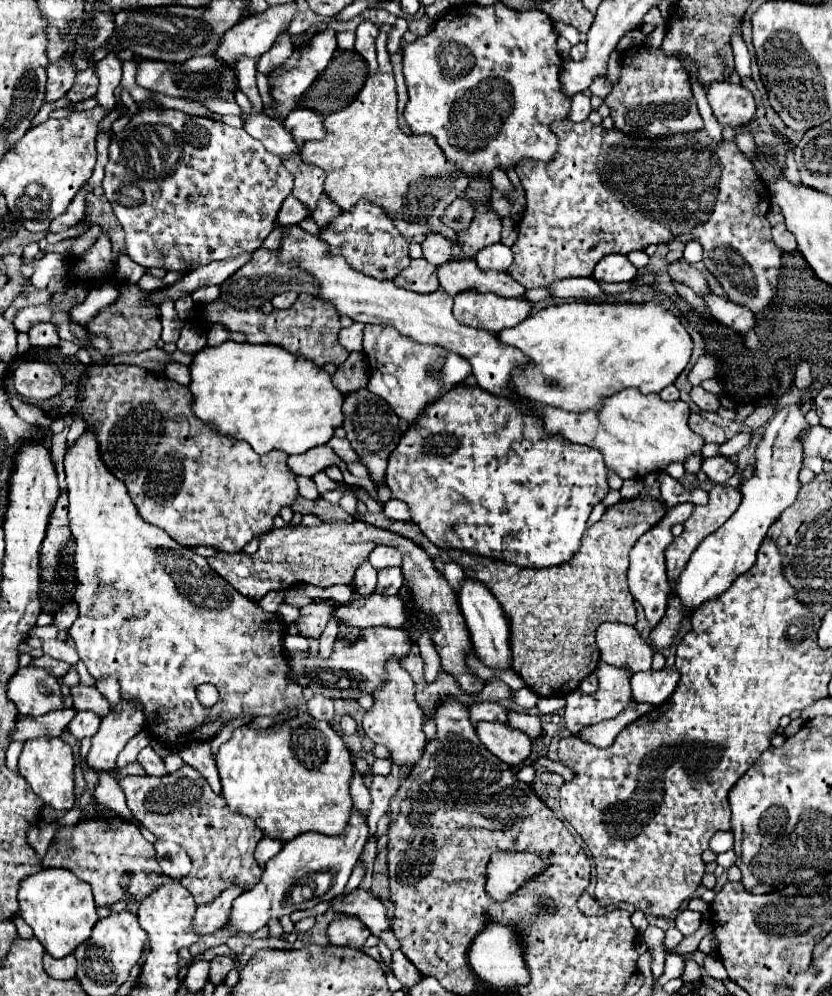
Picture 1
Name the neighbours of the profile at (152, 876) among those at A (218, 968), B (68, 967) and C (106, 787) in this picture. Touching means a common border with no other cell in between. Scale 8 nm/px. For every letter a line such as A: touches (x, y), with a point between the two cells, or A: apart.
A: apart
B: apart
C: touches (124, 819)

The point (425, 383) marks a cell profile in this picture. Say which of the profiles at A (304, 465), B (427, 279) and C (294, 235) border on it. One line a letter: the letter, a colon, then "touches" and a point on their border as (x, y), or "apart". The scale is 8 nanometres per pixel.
A: apart
B: apart
C: touches (434, 345)

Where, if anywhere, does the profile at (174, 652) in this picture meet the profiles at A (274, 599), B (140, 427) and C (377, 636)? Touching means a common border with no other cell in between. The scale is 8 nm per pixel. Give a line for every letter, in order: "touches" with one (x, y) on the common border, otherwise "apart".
A: touches (265, 609)
B: touches (129, 494)
C: touches (292, 671)

